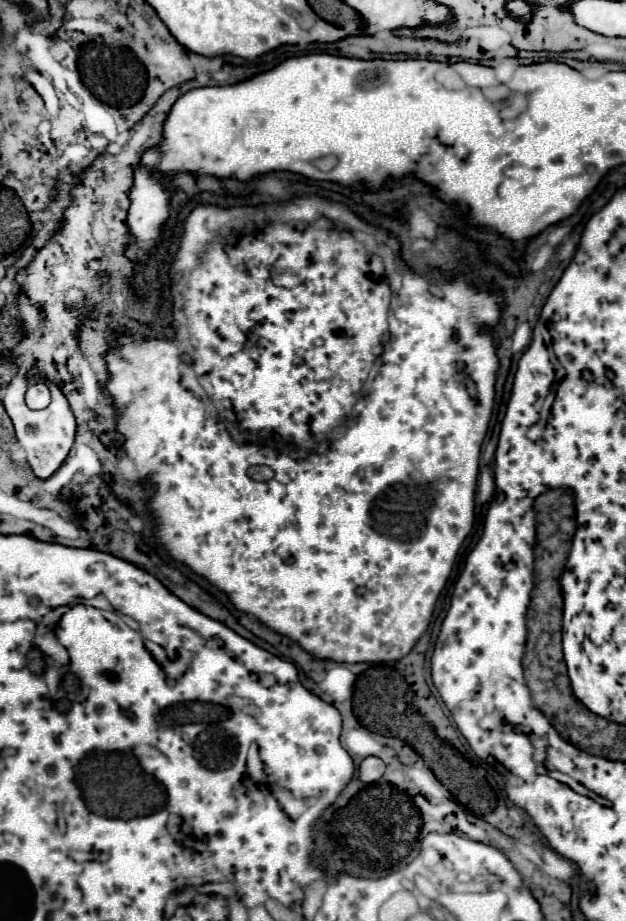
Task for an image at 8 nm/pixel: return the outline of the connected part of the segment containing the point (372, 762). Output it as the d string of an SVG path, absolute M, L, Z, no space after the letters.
M367 756L359 766L361 782L377 782L385 772L385 762L377 756Z

